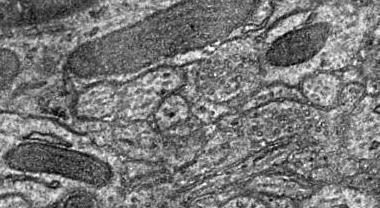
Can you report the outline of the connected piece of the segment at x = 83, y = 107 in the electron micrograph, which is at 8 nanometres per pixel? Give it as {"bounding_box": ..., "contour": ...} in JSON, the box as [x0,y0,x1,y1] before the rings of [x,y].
{"bounding_box":[74,82,122,119],"contour":[[[100,82],[81,92],[74,105],[74,113],[82,119],[111,119],[122,101],[122,86]]]}

